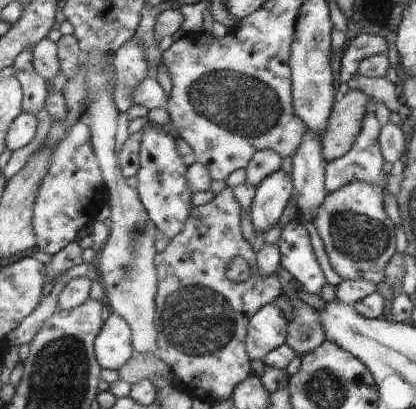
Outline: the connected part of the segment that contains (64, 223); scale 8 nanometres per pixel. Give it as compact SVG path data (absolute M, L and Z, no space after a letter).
M81 120L55 148L51 171L44 179L35 206L35 233L37 249L54 256L73 242L79 241L80 230L96 223L103 206L108 205L109 189L99 155L92 144L91 127Z

